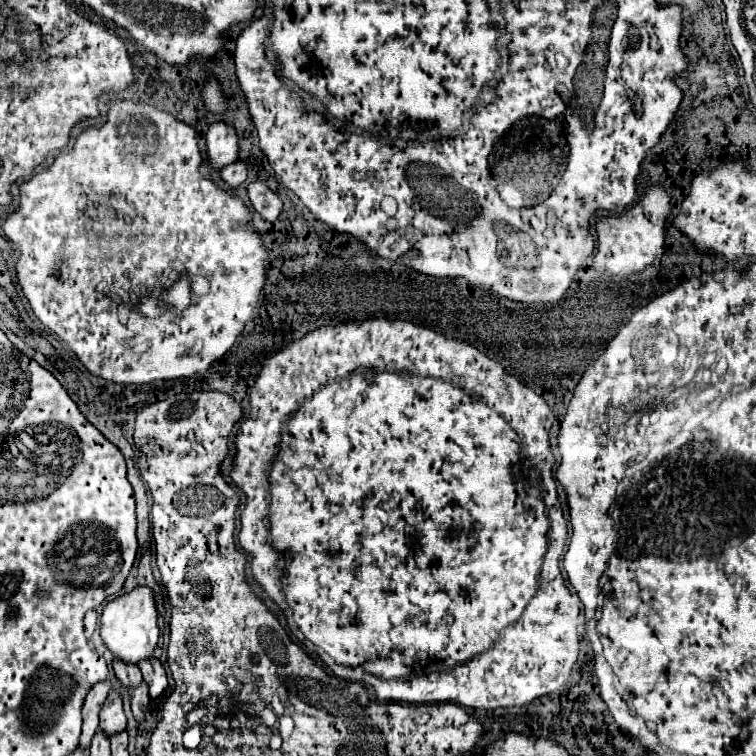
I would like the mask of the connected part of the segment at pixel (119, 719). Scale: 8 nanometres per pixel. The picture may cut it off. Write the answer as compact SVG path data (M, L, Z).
M110 692L102 710L100 710L100 726L98 726L106 738L112 738L114 734L120 734L126 728L126 716L122 710L122 700L118 692Z

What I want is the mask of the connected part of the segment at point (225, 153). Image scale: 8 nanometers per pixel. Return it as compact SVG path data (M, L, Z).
M226 122L212 124L206 134L206 146L210 168L222 168L226 164L232 164L238 158L236 128Z

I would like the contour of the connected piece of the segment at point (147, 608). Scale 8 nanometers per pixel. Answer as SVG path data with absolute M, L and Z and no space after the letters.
M140 586L106 604L102 618L100 618L100 636L114 658L118 658L126 664L138 664L140 660L150 658L154 654L158 634L160 634L156 620L158 618L156 618L154 594L150 588Z

